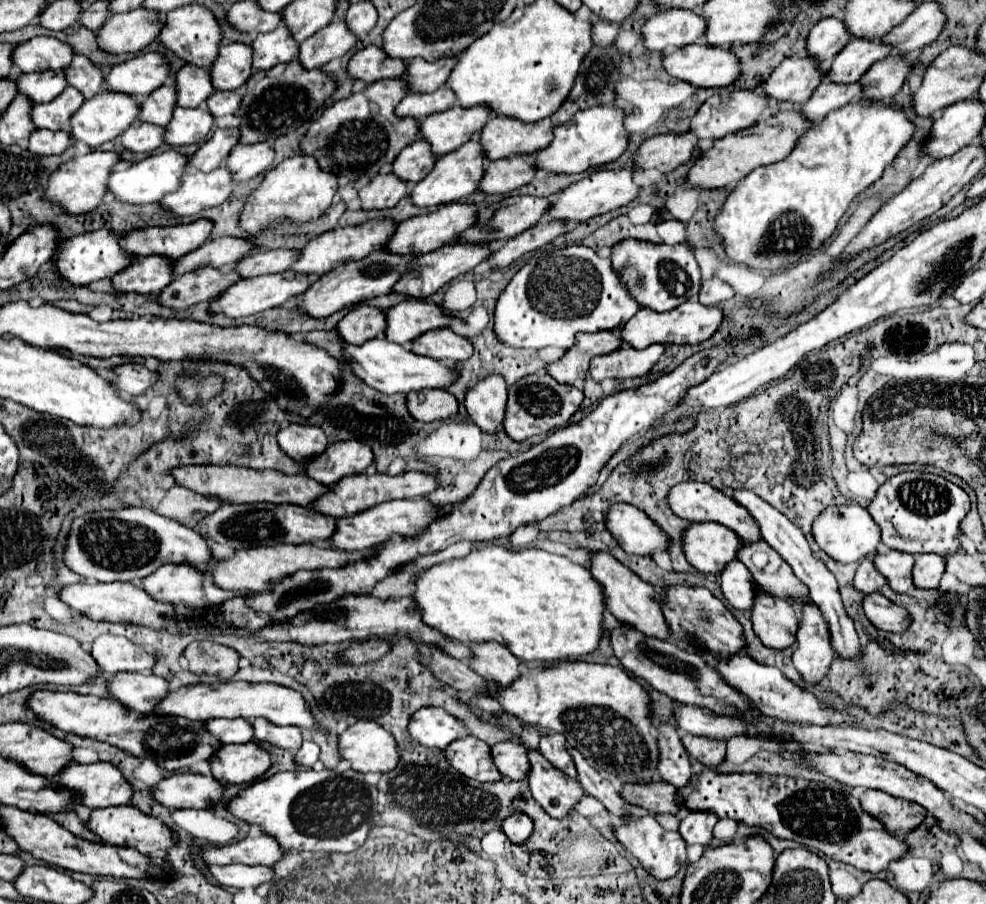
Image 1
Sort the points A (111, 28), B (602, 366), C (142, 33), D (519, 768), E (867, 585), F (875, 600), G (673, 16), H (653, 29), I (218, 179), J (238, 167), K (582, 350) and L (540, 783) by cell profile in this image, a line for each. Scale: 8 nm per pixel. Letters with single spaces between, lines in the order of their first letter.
A C
B
D
E
F
G H
I
J
K
L

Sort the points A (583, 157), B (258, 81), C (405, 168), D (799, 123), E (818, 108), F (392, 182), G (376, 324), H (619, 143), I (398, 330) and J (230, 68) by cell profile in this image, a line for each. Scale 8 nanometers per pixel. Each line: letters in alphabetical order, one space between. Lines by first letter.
A H
B
C
D
E
F
G
I
J

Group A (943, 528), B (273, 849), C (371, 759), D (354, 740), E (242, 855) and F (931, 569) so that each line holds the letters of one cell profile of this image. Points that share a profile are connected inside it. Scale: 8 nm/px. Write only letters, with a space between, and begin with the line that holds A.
A
B E
C D
F

